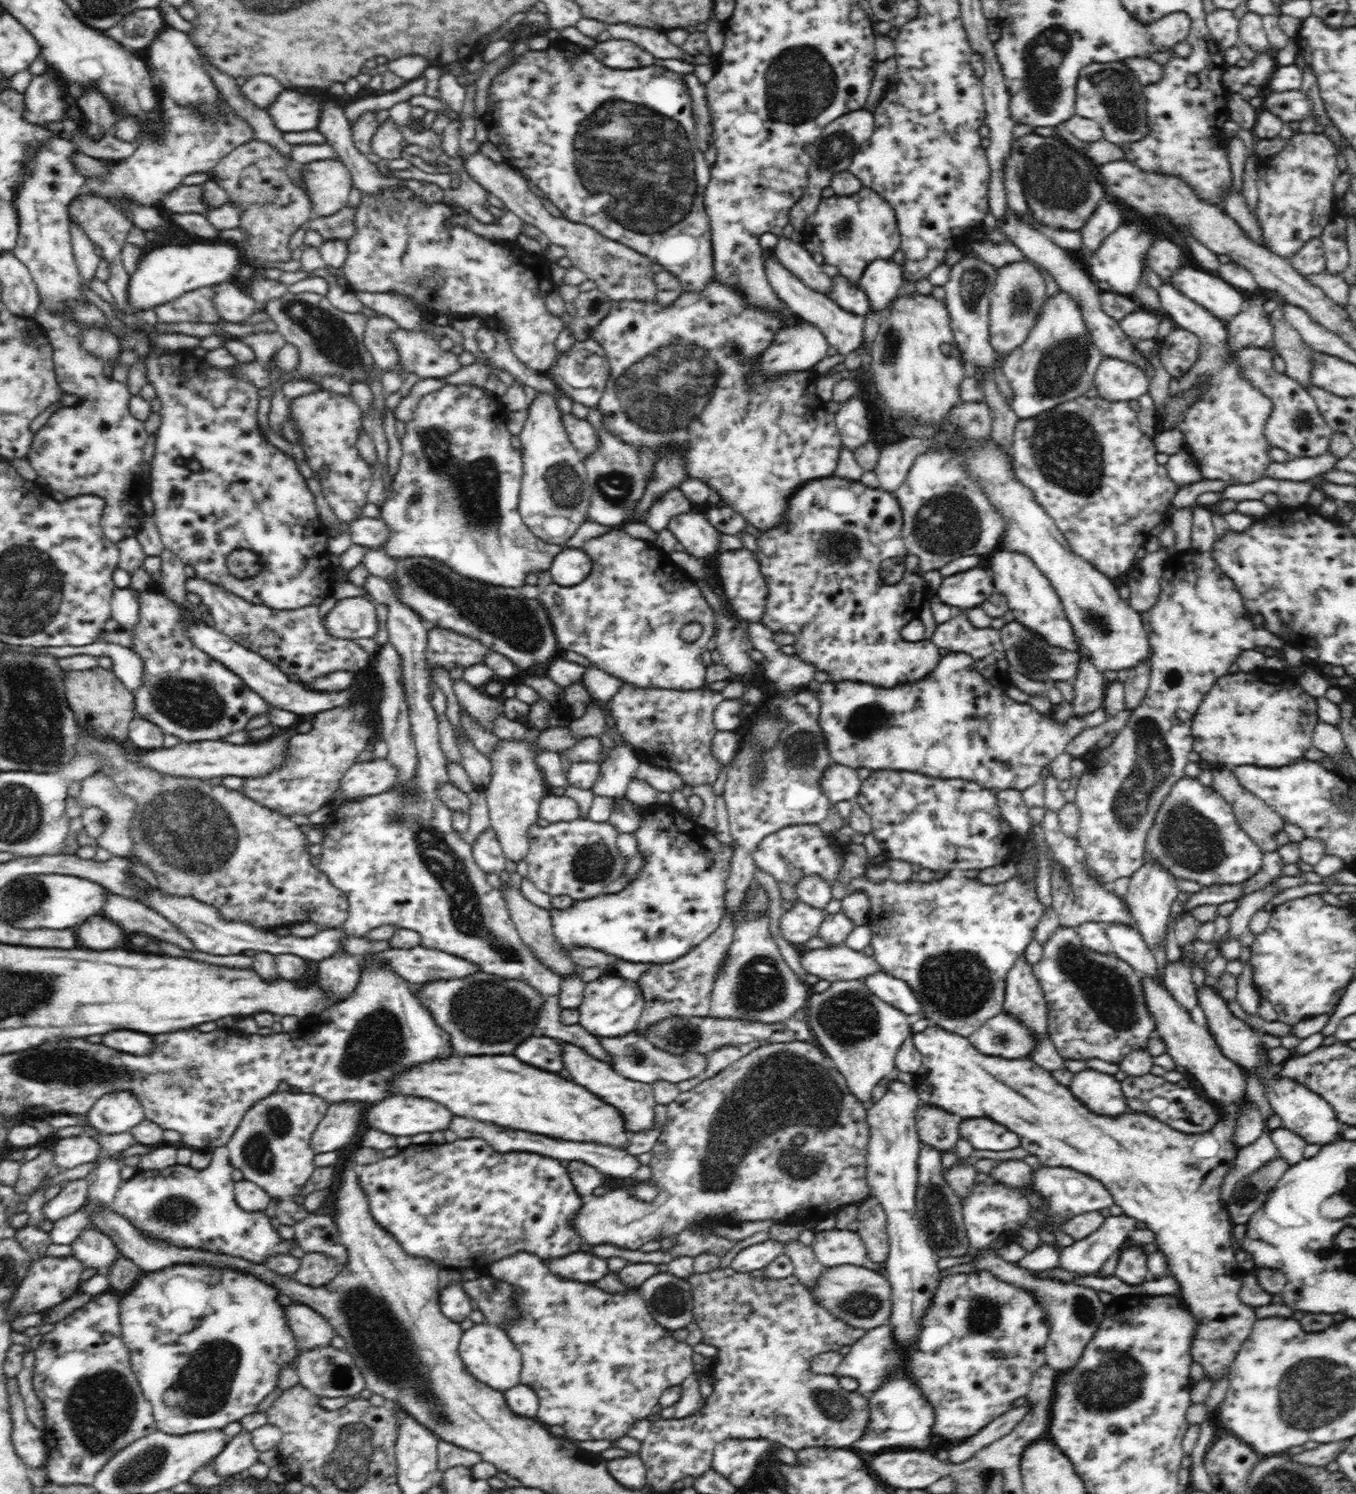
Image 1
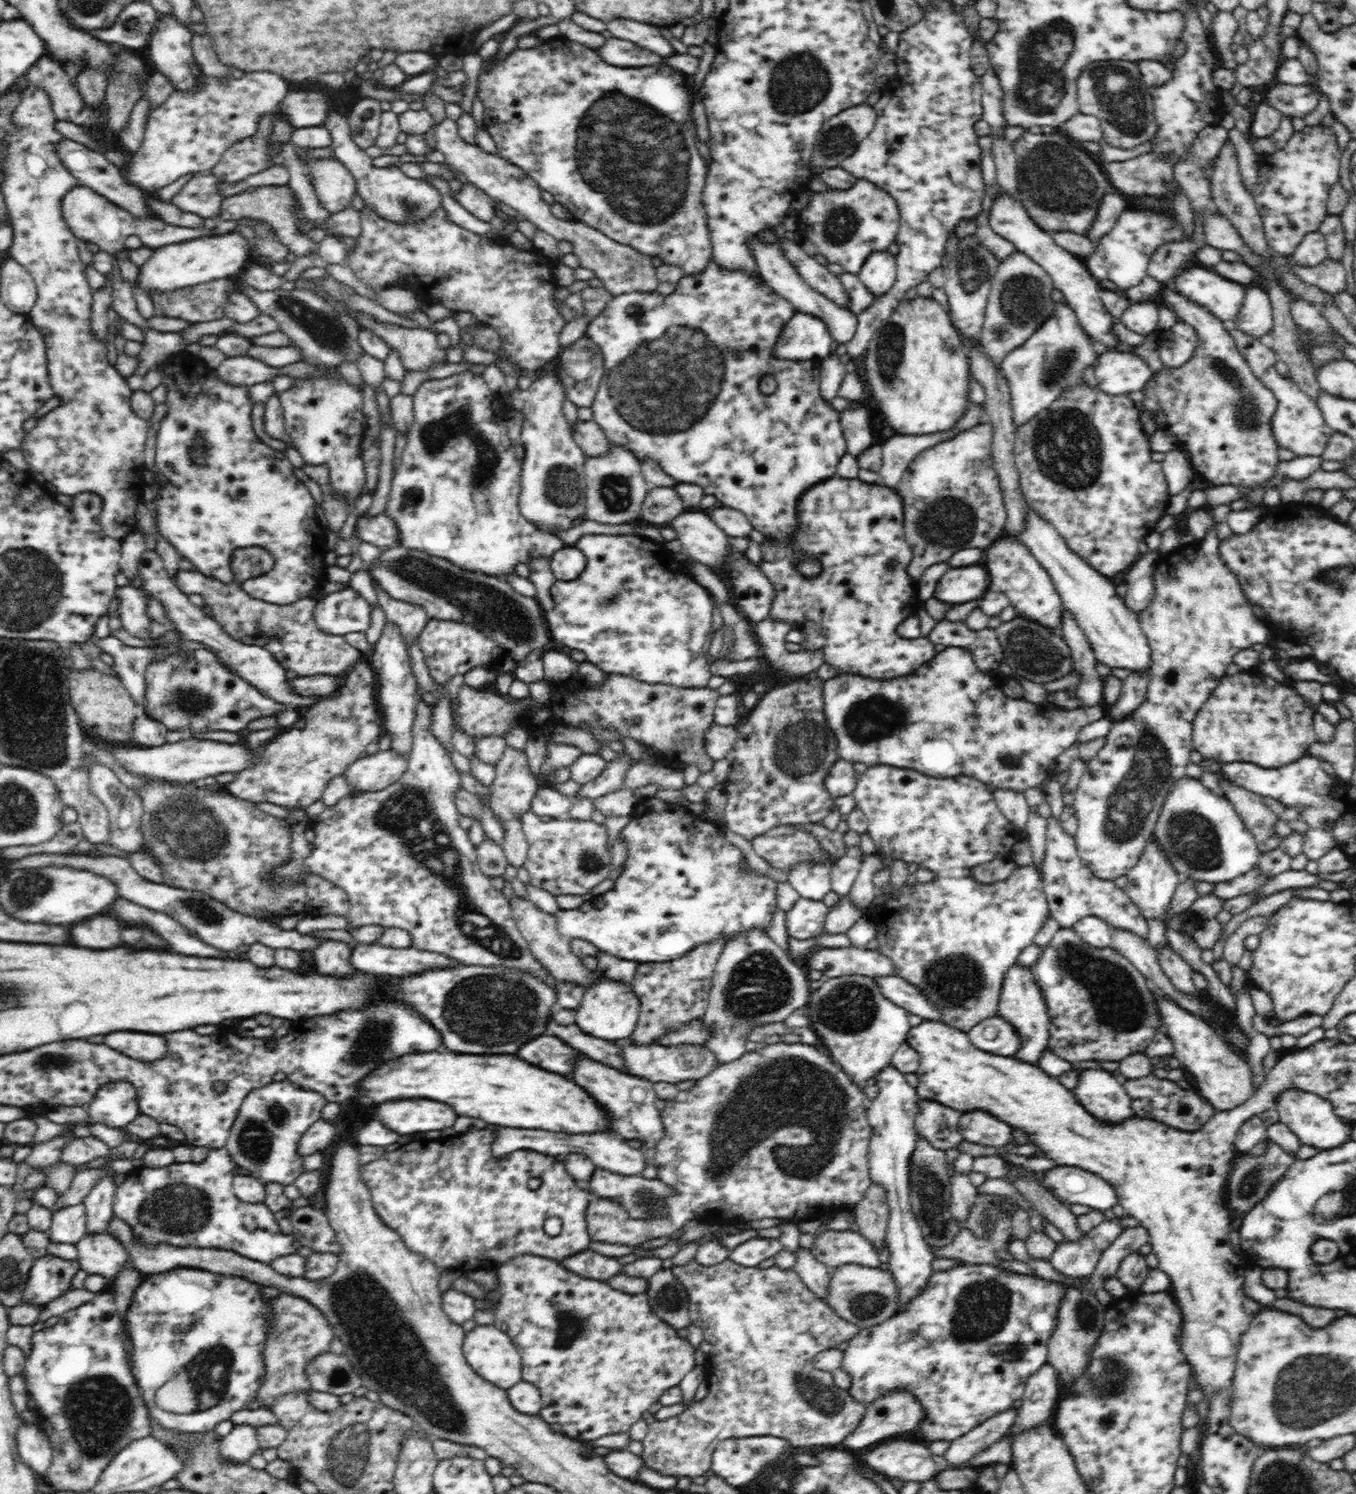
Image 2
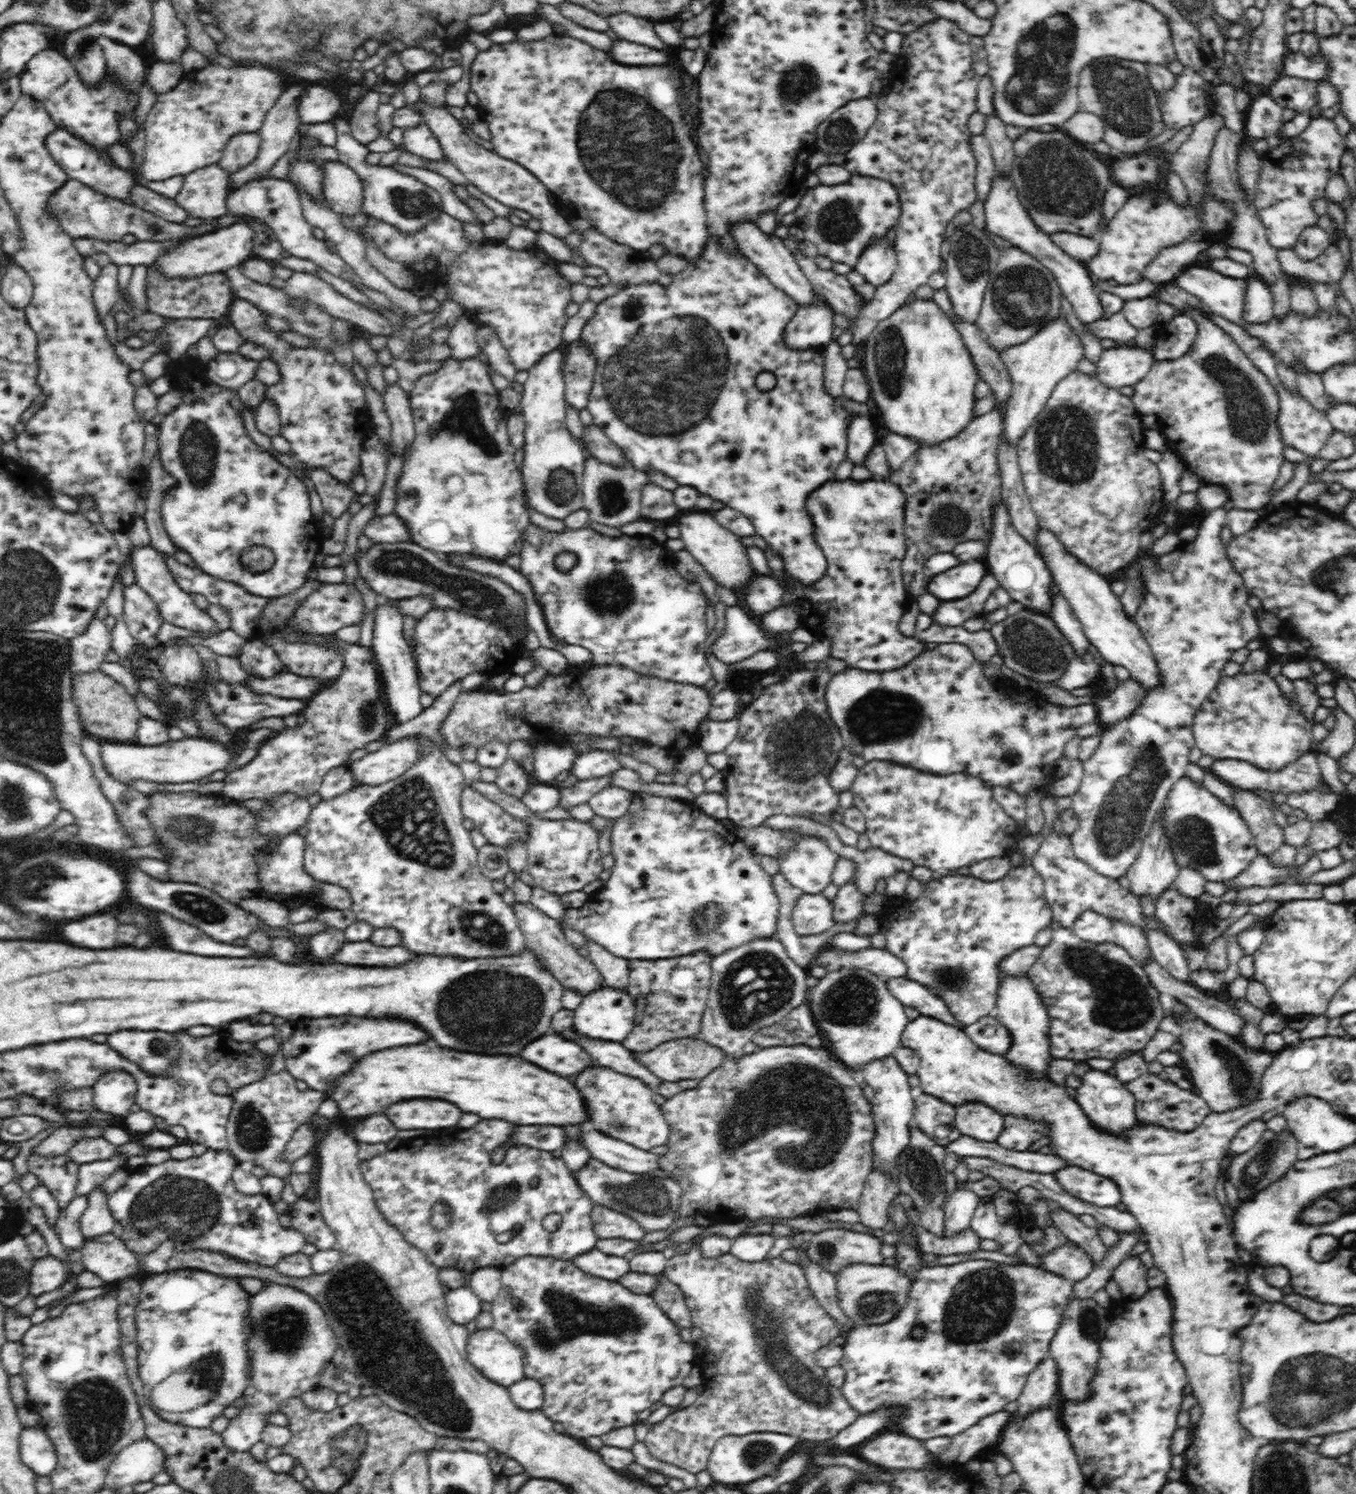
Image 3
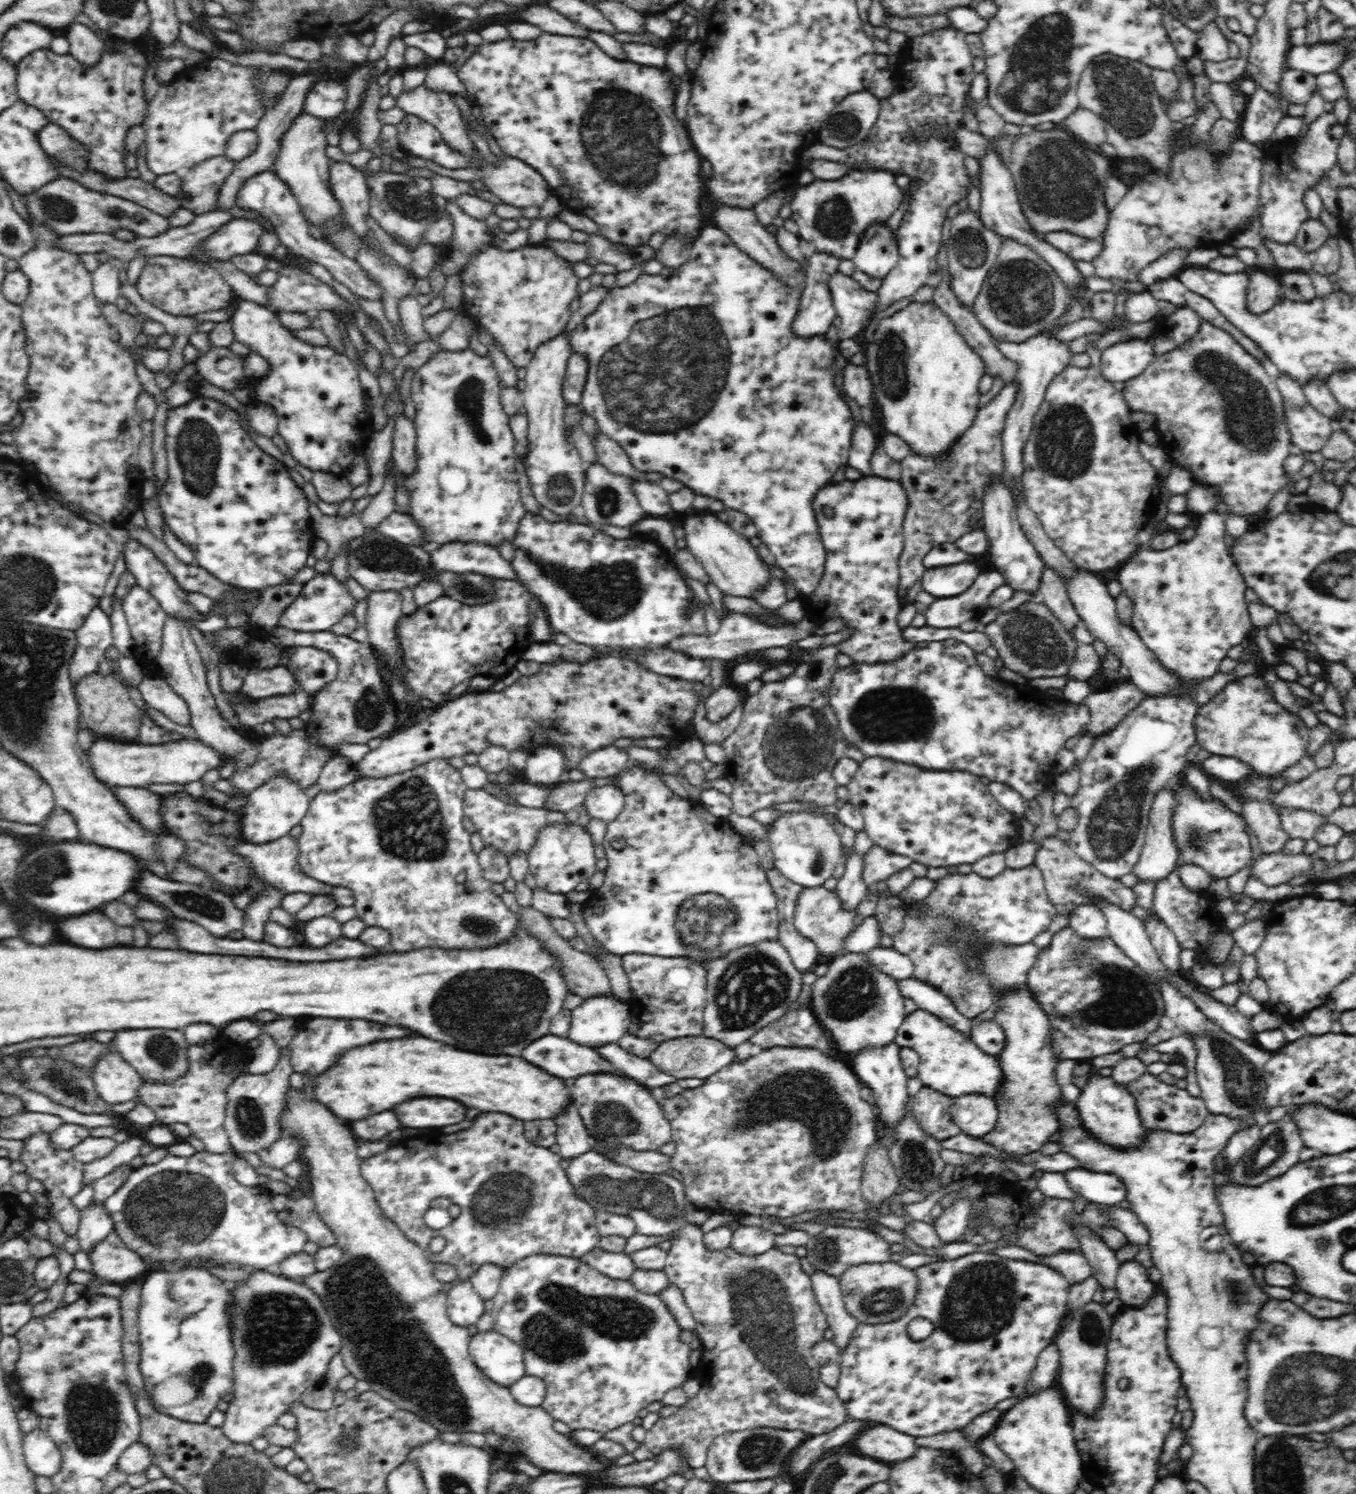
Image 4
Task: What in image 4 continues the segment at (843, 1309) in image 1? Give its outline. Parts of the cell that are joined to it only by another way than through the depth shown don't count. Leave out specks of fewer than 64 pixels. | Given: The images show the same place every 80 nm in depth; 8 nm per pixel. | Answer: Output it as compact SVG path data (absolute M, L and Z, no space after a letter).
M897 1258L884 1263L857 1264L839 1276L840 1289L847 1311L860 1323L884 1324L898 1320L912 1306L919 1292L914 1269L899 1265Z

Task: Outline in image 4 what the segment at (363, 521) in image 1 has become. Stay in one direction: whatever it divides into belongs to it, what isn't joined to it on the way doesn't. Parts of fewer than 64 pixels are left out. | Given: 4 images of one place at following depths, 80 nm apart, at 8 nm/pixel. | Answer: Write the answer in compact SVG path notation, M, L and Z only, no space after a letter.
M393 512L373 530L404 544L424 546L424 544L429 543L425 541L419 522L414 522L413 518L405 512Z

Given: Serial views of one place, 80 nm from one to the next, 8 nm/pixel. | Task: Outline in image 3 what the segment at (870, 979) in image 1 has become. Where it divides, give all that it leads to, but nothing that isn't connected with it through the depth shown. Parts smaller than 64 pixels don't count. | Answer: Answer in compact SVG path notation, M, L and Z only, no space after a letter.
M905 976L891 979L887 978L886 981L888 990L904 1006L911 1006L924 1016L930 1016L955 1026L956 1019L949 1011L946 1003L941 998L934 996L928 987L908 980Z

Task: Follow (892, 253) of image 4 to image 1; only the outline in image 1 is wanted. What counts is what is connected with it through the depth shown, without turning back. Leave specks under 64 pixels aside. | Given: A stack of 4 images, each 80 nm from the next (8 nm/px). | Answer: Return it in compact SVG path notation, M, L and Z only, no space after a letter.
M876 260L871 263L858 285L867 294L871 312L884 310L898 294L902 286L902 270L894 260Z

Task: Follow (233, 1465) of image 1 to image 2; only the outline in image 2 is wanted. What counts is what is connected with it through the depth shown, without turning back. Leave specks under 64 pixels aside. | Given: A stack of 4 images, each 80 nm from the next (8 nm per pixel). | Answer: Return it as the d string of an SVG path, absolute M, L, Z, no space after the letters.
M235 1425L219 1442L219 1453L223 1462L244 1464L259 1448L257 1428L251 1425Z

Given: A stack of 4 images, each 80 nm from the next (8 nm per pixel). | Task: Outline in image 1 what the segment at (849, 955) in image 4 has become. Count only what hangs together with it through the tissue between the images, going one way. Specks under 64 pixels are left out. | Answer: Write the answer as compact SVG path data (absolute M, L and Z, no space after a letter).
M863 979L832 982L828 989L821 993L812 992L809 998L807 1020L813 1035L816 1036L815 1043L828 1054L828 1058L832 1058L837 1071L848 1082L850 1093L862 1104L870 1102L878 1082L893 1072L896 1053L904 1046L907 1036L911 1033L911 1024L919 1020L920 1016L908 1015L880 1000L865 987Z

